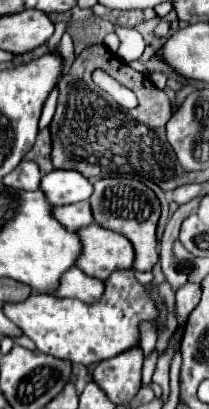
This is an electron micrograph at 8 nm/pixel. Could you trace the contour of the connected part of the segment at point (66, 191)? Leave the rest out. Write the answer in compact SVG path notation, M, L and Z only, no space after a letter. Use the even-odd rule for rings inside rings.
M53 169L51 173L43 175L41 191L45 191L45 197L51 205L71 205L77 201L87 201L93 193L93 187L77 171Z

